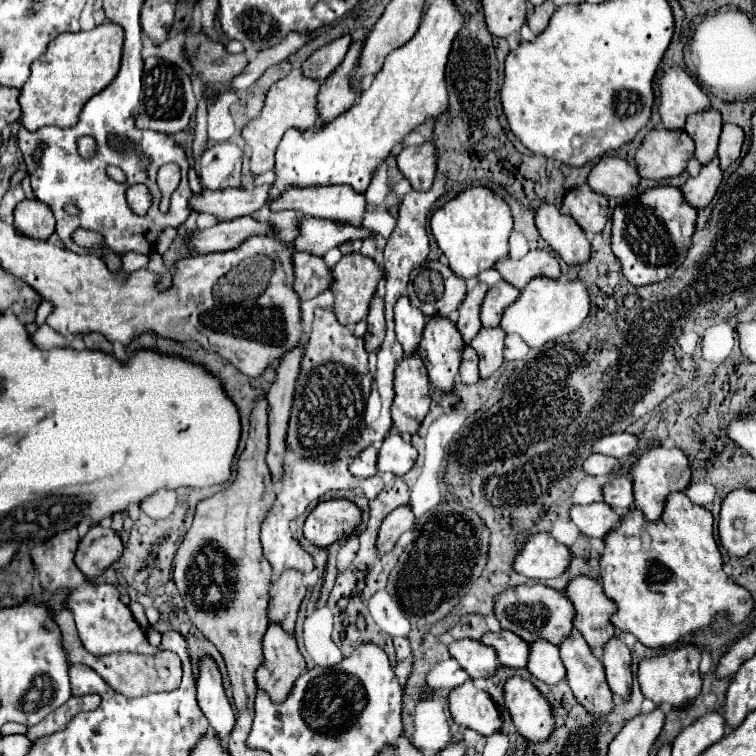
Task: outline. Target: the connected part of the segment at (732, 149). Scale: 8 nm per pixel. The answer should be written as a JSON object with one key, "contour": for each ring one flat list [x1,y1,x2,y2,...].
{"contour":[[724,123,722,135,720,135,720,145,718,145,718,159,720,159,720,169,726,169,732,165,742,151,744,143,744,131,742,127,734,123]]}

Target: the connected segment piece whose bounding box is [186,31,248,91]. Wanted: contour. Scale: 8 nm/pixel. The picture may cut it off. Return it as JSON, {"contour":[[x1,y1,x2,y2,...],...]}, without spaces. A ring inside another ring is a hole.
{"contour":[[186,31,186,53,192,67,202,73,210,91,216,91,216,83,228,87,230,79,236,77,248,63,246,53,228,55,220,43,208,39,204,33]]}

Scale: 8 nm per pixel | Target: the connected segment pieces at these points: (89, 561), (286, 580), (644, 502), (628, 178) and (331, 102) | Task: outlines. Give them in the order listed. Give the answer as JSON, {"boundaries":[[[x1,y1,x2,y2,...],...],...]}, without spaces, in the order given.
{"boundaries":[[[92,525,80,539,76,551,76,565,86,577,98,577,122,555,120,535,108,527]],[[288,569,280,575,276,583,270,587,270,605,268,605,268,621,280,623,284,631,294,633,294,621,298,615,298,607,306,595,306,587,302,585,302,573]],[[652,443,630,467,630,477,634,485,634,505,646,515,646,519,656,521,664,509,666,495,672,491,684,491,690,483,690,467,686,455,678,447,666,447,662,443]],[[604,155,588,175,588,185,606,197,636,195,638,181,640,175,636,171,636,165,614,155]],[[352,43,344,61,322,83,318,93,318,111,320,111,322,125,330,123,332,119,336,119,336,115,342,115,344,111,348,111,348,107,352,107,356,93,352,91,348,79,358,63,360,49,362,43]]]}

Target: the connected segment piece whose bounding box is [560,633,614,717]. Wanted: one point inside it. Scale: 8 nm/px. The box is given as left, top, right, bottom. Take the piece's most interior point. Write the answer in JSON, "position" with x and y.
{"position":[586,678]}

